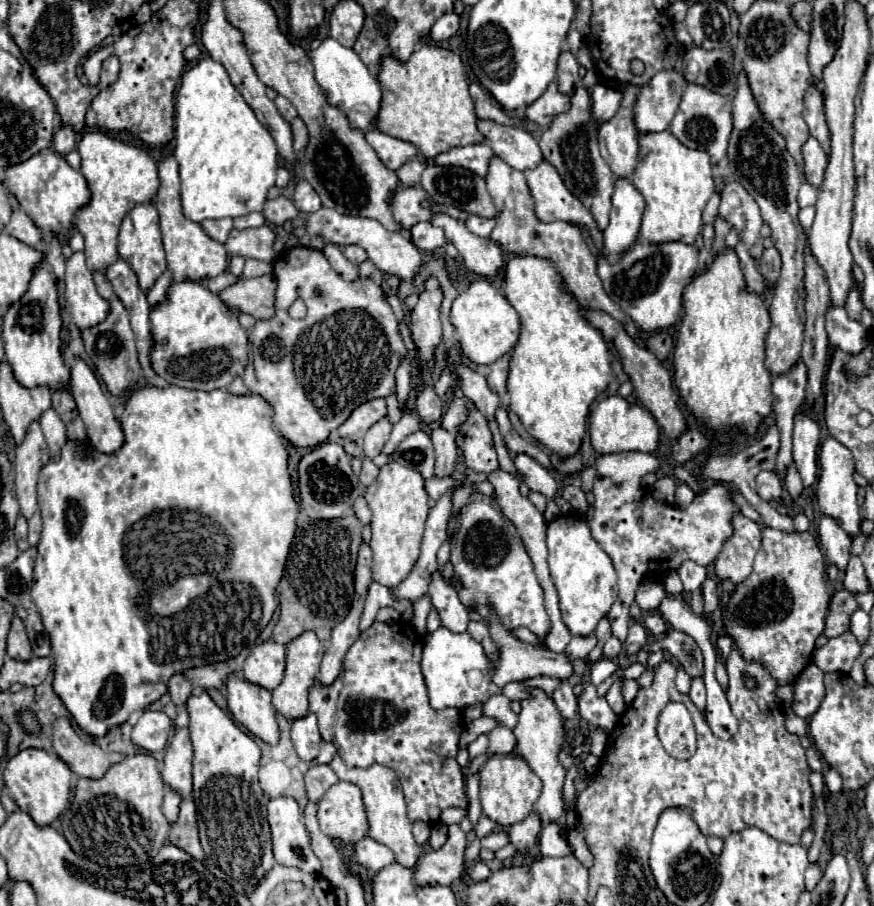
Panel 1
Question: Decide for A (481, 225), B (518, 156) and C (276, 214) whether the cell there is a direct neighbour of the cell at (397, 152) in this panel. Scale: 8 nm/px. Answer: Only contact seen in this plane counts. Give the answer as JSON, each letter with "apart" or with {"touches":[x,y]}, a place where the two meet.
{"A":"apart","B":"apart","C":"apart"}

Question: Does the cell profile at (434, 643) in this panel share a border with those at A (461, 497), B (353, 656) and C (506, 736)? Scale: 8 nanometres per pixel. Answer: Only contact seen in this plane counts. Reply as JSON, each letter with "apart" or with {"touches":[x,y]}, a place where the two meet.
{"A":"apart","B":{"touches":[426,686]},"C":"apart"}

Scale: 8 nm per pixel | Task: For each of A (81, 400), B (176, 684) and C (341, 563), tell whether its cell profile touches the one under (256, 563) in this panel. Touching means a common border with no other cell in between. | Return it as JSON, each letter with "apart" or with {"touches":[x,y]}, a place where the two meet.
{"A":{"touches":[112,452]},"B":{"touches":[174,674]},"C":{"touches":[287,559]}}

